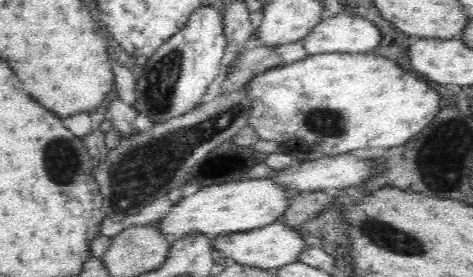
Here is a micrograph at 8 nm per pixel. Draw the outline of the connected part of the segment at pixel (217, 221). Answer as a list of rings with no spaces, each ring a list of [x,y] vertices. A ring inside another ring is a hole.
[[[272,178],[244,179],[230,183],[204,186],[191,196],[182,197],[172,204],[170,211],[161,218],[159,227],[170,236],[180,239],[190,231],[199,231],[215,237],[220,234],[238,233],[255,230],[278,222],[288,209],[292,195],[299,193],[288,189]],[[173,235],[173,237],[171,237]]]

